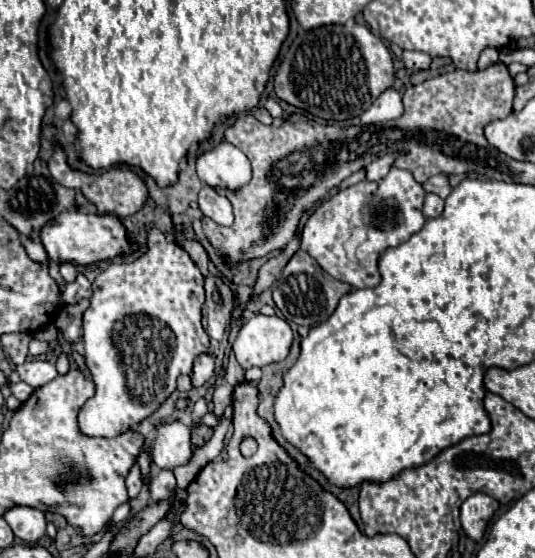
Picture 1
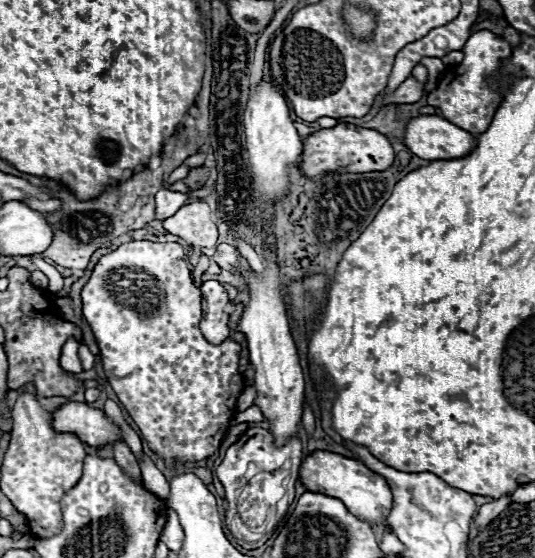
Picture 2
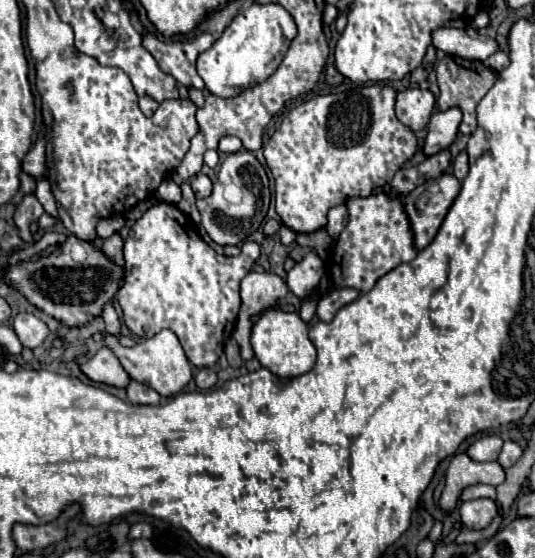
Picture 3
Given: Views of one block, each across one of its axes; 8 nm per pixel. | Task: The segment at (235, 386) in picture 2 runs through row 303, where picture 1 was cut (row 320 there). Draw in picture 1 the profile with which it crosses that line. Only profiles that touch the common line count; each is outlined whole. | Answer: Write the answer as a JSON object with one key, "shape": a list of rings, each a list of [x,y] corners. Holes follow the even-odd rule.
{"shape":[[[150,230],[148,234],[148,252],[142,254],[136,262],[132,264],[110,264],[102,274],[96,276],[96,280],[92,282],[92,298],[90,298],[90,308],[84,312],[84,334],[82,334],[82,342],[84,342],[84,358],[86,358],[86,366],[90,370],[90,376],[92,376],[92,382],[96,386],[96,394],[82,406],[82,410],[78,412],[78,426],[80,426],[80,432],[86,434],[86,436],[102,436],[102,438],[114,438],[122,432],[128,432],[132,430],[134,426],[138,426],[142,420],[146,420],[150,414],[154,414],[162,404],[164,400],[176,390],[176,378],[180,374],[188,374],[192,372],[192,362],[194,362],[194,356],[202,354],[202,352],[208,352],[208,346],[210,346],[210,338],[208,334],[204,332],[202,328],[202,302],[204,302],[204,286],[202,286],[202,274],[198,270],[198,266],[194,264],[194,260],[190,258],[190,254],[180,248],[180,244],[176,244],[170,236],[164,236],[162,232],[158,230]]]}

